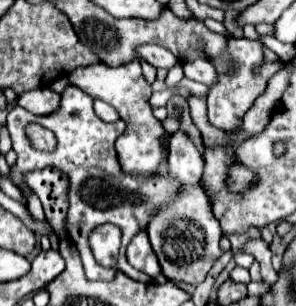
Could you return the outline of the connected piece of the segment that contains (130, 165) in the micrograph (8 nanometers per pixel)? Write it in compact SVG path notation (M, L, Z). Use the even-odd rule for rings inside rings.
M134 60L118 68L112 68L104 62L90 64L90 66L78 66L76 70L68 72L68 80L72 86L80 88L88 96L100 98L102 102L110 104L120 114L120 120L126 122L126 130L116 140L116 154L118 154L120 168L130 176L144 176L144 178L154 176L160 164L168 156L172 134L166 132L162 122L158 122L152 116L152 108L148 102L152 96L152 86L144 80L140 62Z

